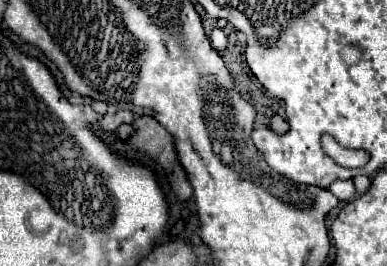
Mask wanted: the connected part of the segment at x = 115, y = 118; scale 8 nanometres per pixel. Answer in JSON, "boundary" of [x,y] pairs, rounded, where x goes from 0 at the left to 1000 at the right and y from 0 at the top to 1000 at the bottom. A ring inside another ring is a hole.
{"boundary":[[[282,395],[282,417],[266,432],[266,447],[240,462],[240,485],[266,500],[292,500],[313,462],[344,462],[344,425],[328,410],[302,410],[297,395]]]}

